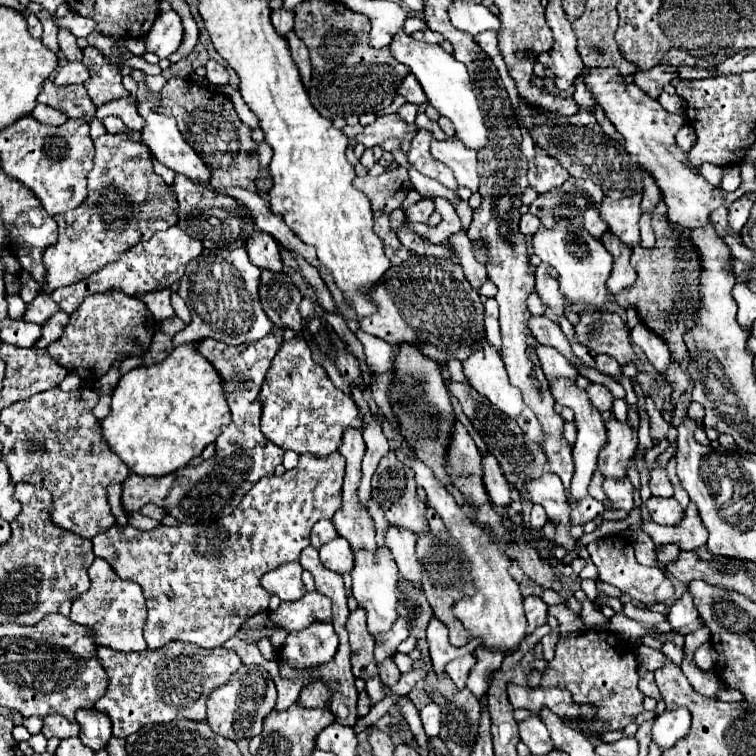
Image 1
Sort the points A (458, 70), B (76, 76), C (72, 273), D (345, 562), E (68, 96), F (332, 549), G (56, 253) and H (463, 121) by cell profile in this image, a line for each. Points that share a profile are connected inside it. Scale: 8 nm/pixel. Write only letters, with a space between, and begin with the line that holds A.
A H
B
C G
D F
E

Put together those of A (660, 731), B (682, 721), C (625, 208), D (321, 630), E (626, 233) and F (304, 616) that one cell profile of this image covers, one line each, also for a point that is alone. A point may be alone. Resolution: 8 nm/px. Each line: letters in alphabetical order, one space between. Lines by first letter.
A B
C E
D
F

